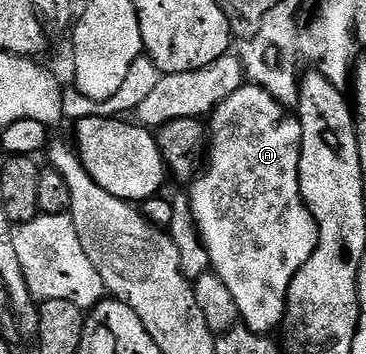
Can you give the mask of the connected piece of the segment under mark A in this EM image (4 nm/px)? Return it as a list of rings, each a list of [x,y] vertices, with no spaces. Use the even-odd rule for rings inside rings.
[[[246,84],[240,86],[235,92],[231,92],[231,96],[227,96],[227,100],[223,100],[223,104],[219,104],[213,109],[212,114],[207,118],[207,165],[202,169],[201,173],[193,179],[188,187],[189,203],[193,209],[195,216],[195,224],[199,228],[201,238],[205,241],[205,247],[209,253],[209,265],[212,273],[219,276],[219,280],[223,280],[223,284],[227,284],[231,296],[235,296],[235,304],[239,304],[239,312],[241,313],[240,321],[256,334],[266,336],[272,335],[273,329],[280,327],[285,321],[285,301],[289,295],[291,288],[291,280],[295,276],[295,272],[299,272],[299,268],[303,268],[303,264],[307,264],[307,260],[311,260],[311,256],[317,247],[317,225],[311,216],[311,212],[305,206],[305,201],[301,195],[299,188],[299,156],[301,155],[301,124],[296,117],[289,116],[285,118],[286,107],[277,101],[271,92],[265,88]]]

